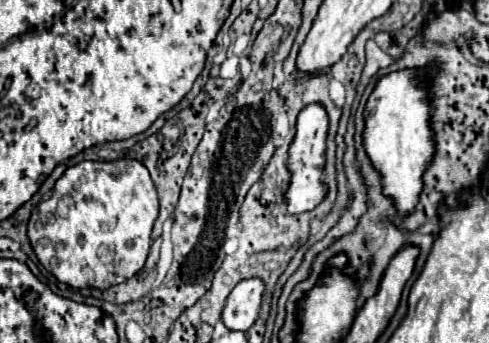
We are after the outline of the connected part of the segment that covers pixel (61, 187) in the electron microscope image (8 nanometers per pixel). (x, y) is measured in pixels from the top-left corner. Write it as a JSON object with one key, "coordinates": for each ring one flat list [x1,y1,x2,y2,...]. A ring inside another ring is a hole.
{"coordinates":[[80,161,62,173,52,197,32,211,28,239,38,261,58,281,78,289,108,289,144,267,156,217,156,187,140,161]]}

